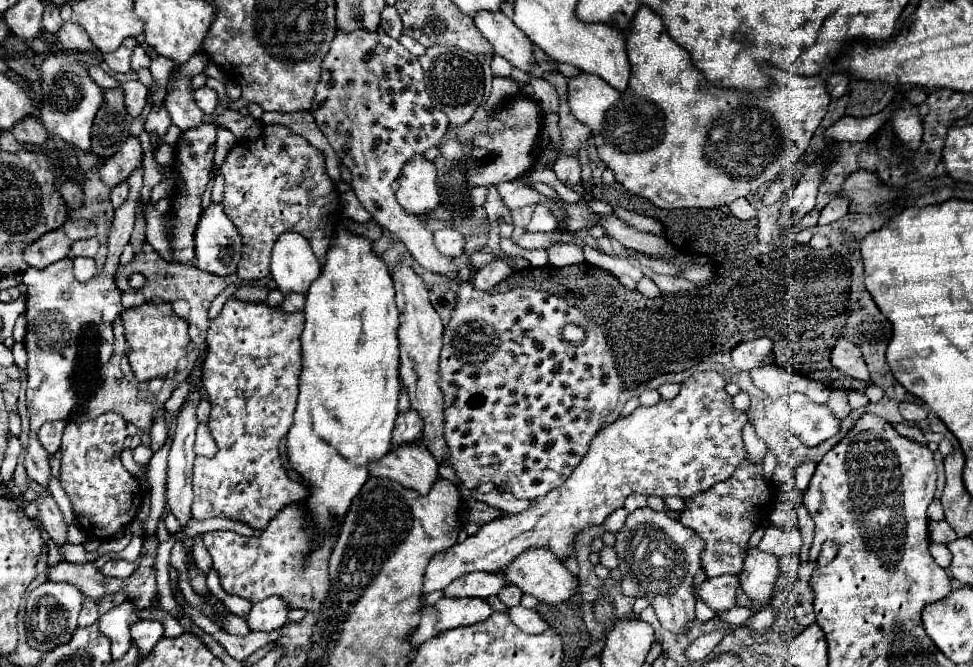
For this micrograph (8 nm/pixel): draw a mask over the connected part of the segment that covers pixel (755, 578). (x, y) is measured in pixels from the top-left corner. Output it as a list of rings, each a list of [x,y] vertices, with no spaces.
[[[749,548],[743,572],[739,574],[741,588],[755,602],[767,602],[773,596],[773,586],[779,574],[779,560],[773,554]]]

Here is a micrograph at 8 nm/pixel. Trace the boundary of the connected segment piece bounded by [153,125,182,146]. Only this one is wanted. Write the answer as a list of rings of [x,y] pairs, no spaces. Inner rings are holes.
[[[172,125],[168,129],[167,134],[161,140],[153,140],[153,142],[155,142],[155,144],[159,144],[159,146],[163,144],[174,145],[179,141],[181,134],[182,134],[182,130],[180,130],[175,125]]]

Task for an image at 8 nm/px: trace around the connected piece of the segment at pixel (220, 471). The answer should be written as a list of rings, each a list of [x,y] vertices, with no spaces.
[[[235,296],[227,298],[219,316],[211,320],[207,330],[209,352],[203,364],[203,390],[211,402],[209,430],[217,444],[217,454],[213,458],[197,456],[193,466],[193,506],[191,514],[197,520],[225,516],[249,524],[251,528],[263,530],[271,516],[277,514],[285,504],[303,500],[309,490],[291,480],[283,468],[279,442],[287,436],[293,424],[293,412],[297,402],[297,382],[301,370],[301,344],[299,336],[303,332],[305,314],[289,312],[285,314],[279,306],[271,308],[267,302],[247,302]]]

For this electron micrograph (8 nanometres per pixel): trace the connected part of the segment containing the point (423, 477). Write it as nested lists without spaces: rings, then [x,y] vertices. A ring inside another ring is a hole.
[[[405,444],[393,448],[383,460],[369,466],[371,476],[389,478],[403,488],[419,494],[429,494],[435,480],[439,480],[439,464],[425,444]]]

